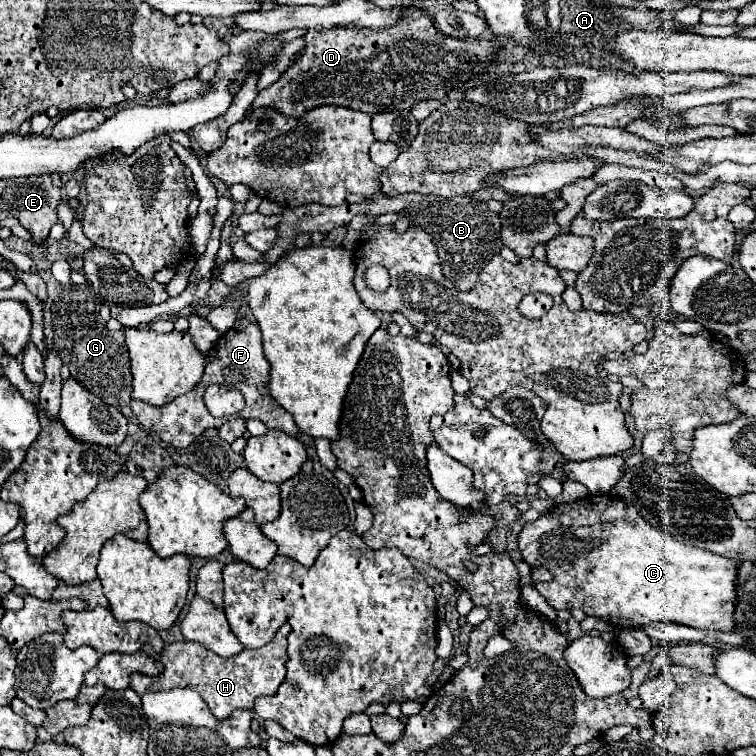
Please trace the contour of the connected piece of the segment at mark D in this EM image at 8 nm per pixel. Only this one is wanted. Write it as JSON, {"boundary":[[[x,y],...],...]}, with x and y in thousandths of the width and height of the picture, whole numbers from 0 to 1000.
{"boundary":[[[542,8],[537,16],[532,16],[532,24],[526,32],[516,37],[437,37],[437,40],[407,40],[405,50],[405,66],[394,79],[357,114],[341,122],[339,132],[333,135],[333,143],[325,148],[331,153],[339,143],[362,143],[370,151],[397,156],[402,148],[421,143],[421,140],[455,140],[466,146],[476,146],[484,151],[497,148],[521,148],[521,146],[542,146],[556,132],[585,132],[595,119],[603,119],[606,114],[616,111],[619,106],[638,101],[648,95],[648,87],[653,85],[656,71],[667,63],[667,53],[632,53],[632,50],[598,50],[585,45],[574,37],[571,26],[566,24],[563,13],[553,8]]]}

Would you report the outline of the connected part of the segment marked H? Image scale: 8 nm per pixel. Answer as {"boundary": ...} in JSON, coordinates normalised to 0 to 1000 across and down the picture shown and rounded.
{"boundary":[[[376,825],[368,839],[362,841],[360,849],[347,854],[344,860],[320,860],[315,868],[307,870],[291,870],[272,860],[262,849],[230,849],[222,857],[212,862],[212,876],[217,878],[217,892],[206,897],[196,897],[190,892],[172,894],[172,910],[183,915],[185,921],[190,915],[212,915],[212,913],[225,913],[225,910],[251,910],[262,913],[270,929],[275,931],[278,942],[288,950],[296,952],[304,947],[304,942],[315,937],[331,939],[336,934],[336,926],[341,921],[360,921],[368,907],[378,897],[378,844],[384,839],[384,828]]]}

